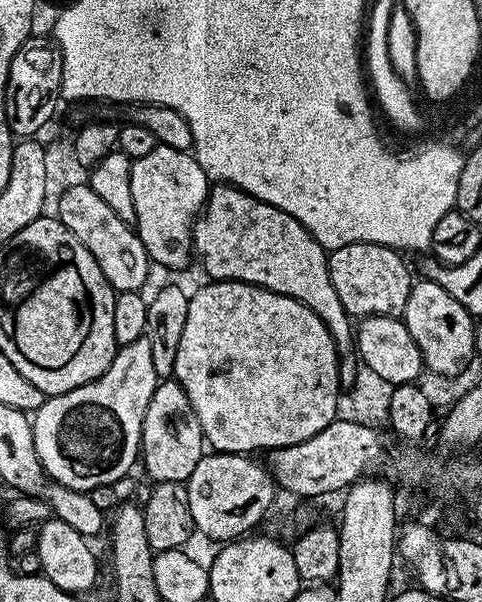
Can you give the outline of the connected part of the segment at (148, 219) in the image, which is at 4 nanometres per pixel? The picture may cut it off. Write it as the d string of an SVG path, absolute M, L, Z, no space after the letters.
M157 144L150 154L132 161L130 191L133 194L134 227L146 246L149 261L164 268L184 268L193 263L192 230L208 201L210 181L192 152Z

